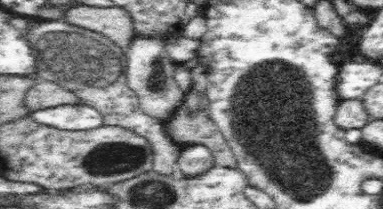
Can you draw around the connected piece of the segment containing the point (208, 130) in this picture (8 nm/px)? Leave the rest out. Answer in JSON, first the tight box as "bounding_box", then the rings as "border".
{"bounding_box":[162,101,227,153],"border":[[[183,101],[162,120],[164,132],[174,144],[188,147],[203,146],[212,153],[227,144],[225,136],[203,107],[191,109]]]}

